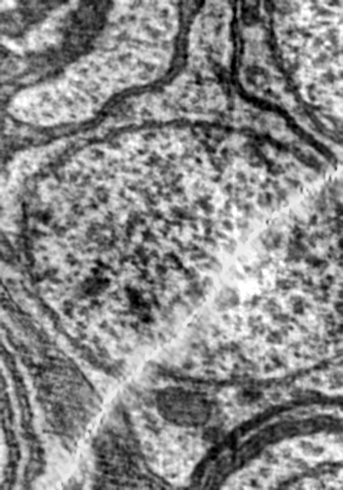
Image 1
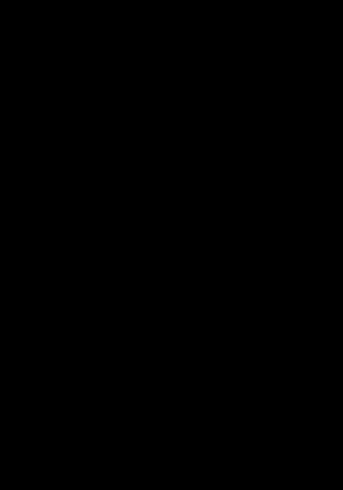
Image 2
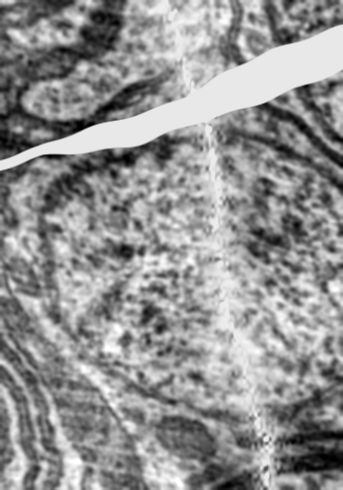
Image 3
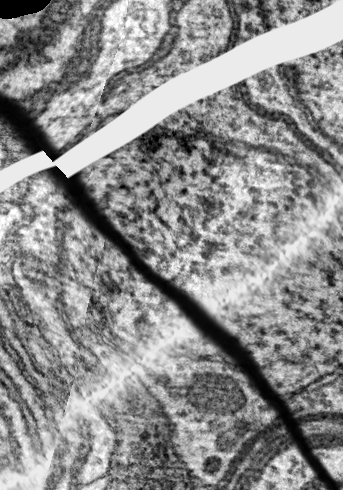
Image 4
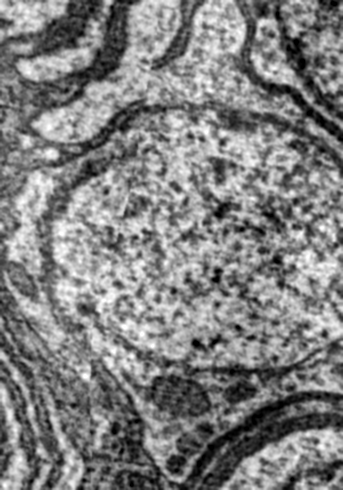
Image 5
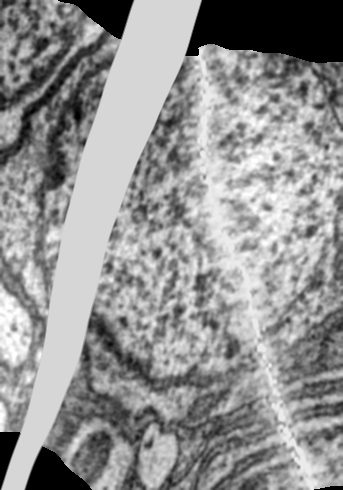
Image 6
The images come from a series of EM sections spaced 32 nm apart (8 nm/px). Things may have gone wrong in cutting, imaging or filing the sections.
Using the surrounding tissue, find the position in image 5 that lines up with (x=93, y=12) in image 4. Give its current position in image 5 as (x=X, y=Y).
(x=115, y=4)

